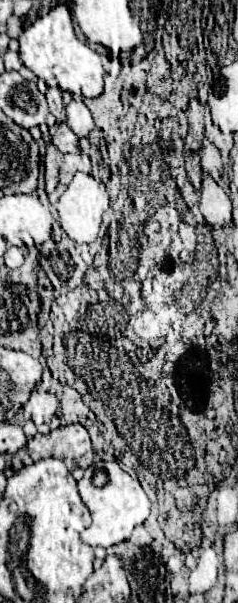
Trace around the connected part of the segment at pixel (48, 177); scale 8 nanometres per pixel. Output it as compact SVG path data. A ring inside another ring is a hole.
M43 123L39 128L47 147L45 154L45 190L47 194L51 194L55 190L55 186L59 184L59 166L61 166L63 154L51 143L49 127Z

